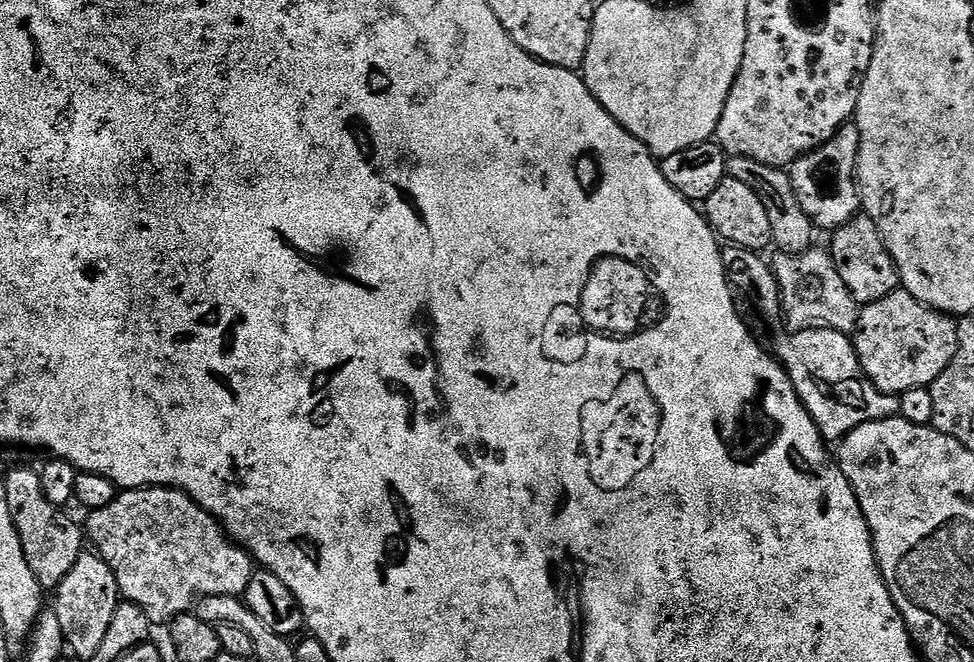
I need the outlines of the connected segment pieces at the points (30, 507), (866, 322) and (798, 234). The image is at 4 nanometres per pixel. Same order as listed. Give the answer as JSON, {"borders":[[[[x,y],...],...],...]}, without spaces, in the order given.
{"borders":[[[[16,468],[5,475],[6,502],[10,506],[10,515],[14,518],[14,526],[18,526],[18,538],[22,538],[22,550],[26,554],[26,562],[30,562],[30,570],[34,570],[34,578],[46,590],[54,590],[70,574],[74,562],[78,562],[81,552],[86,548],[86,536],[80,528],[67,516],[65,509],[46,498],[42,490],[40,472],[35,468]]],[[[897,290],[886,294],[886,298],[882,298],[878,302],[866,304],[860,308],[854,343],[857,358],[860,360],[861,370],[866,379],[882,393],[899,394],[915,388],[928,388],[936,381],[938,374],[942,374],[942,370],[946,370],[946,366],[950,366],[950,362],[958,350],[958,324],[953,317],[927,308],[910,293]]],[[[728,156],[727,179],[750,186],[750,190],[754,190],[758,198],[762,198],[762,206],[766,206],[766,215],[770,217],[772,244],[776,252],[802,254],[813,247],[813,222],[806,214],[806,210],[802,210],[798,202],[798,194],[794,194],[791,175],[785,169],[766,166],[766,162],[754,162],[754,158]]]]}

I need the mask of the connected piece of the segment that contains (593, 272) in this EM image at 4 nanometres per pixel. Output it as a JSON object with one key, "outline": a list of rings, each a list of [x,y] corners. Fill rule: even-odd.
{"outline":[[[600,252],[600,256],[596,256],[592,264],[588,264],[588,276],[584,276],[584,284],[580,284],[580,296],[576,300],[574,310],[576,316],[580,316],[580,332],[584,332],[584,336],[596,336],[596,340],[608,340],[608,344],[624,344],[628,340],[637,340],[639,336],[648,336],[648,332],[656,332],[656,328],[668,324],[668,316],[672,316],[672,304],[668,304],[668,295],[665,294],[664,288],[660,288],[660,284],[656,284],[651,270],[644,268],[640,260],[632,260],[632,256],[620,256],[620,252]]]}

